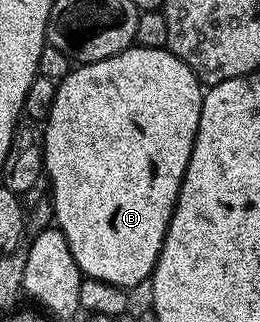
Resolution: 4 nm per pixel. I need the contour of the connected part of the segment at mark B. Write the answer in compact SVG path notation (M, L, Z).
M130 47L124 49L122 53L117 53L102 61L78 64L76 67L70 68L69 74L63 80L57 82L55 103L51 103L49 118L43 122L45 131L44 176L47 181L49 177L49 185L53 188L51 204L56 228L60 229L62 235L67 239L67 243L71 247L71 255L85 277L94 277L105 283L118 285L120 289L126 291L132 290L132 285L137 285L140 281L148 282L152 278L153 268L157 266L157 260L167 235L167 227L171 223L173 208L185 178L187 163L191 159L191 151L197 138L202 96L202 82L198 81L197 76L191 71L191 67L187 67L187 63L183 63L183 59L179 59L174 53L169 52L168 48Z

